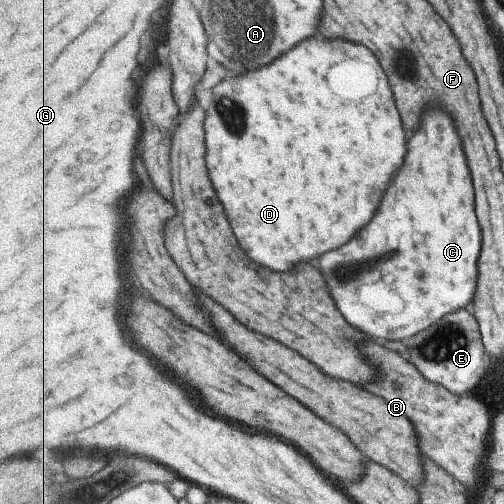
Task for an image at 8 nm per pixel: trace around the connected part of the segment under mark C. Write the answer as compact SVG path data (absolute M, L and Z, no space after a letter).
M429 106L429 110L425 110L425 126L421 126L409 140L409 162L405 162L405 170L397 174L385 192L377 222L371 222L369 230L357 234L349 246L341 246L341 250L333 250L333 254L323 254L319 258L319 268L337 308L353 328L375 341L403 342L443 320L449 313L471 308L479 284L483 240L483 231L475 214L473 176L467 166L455 120L439 106Z

